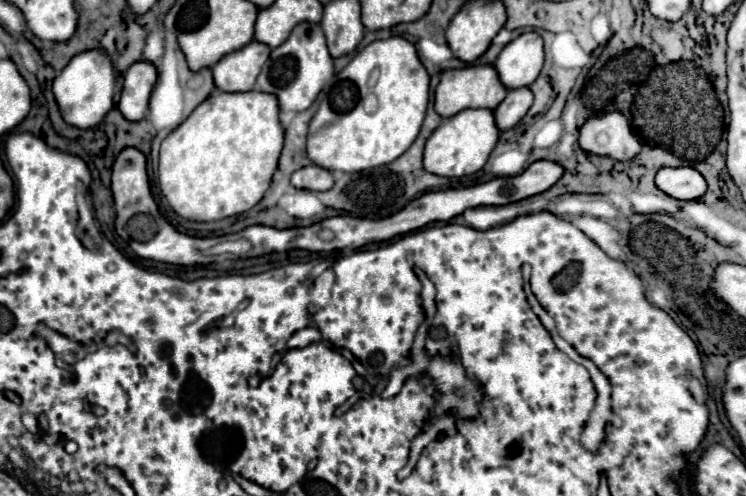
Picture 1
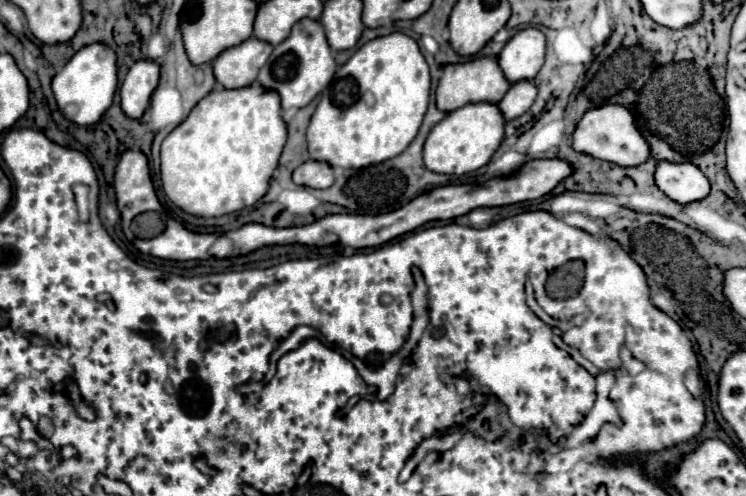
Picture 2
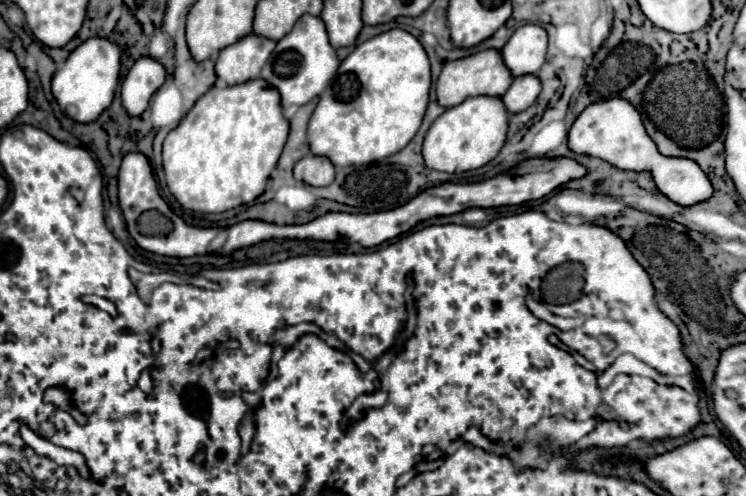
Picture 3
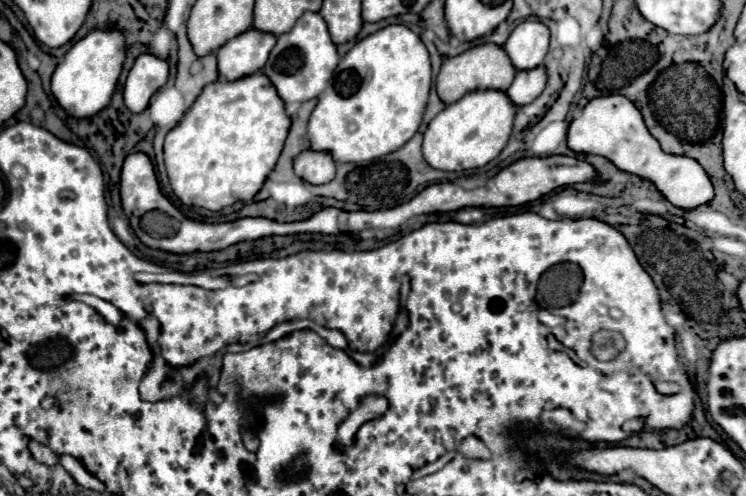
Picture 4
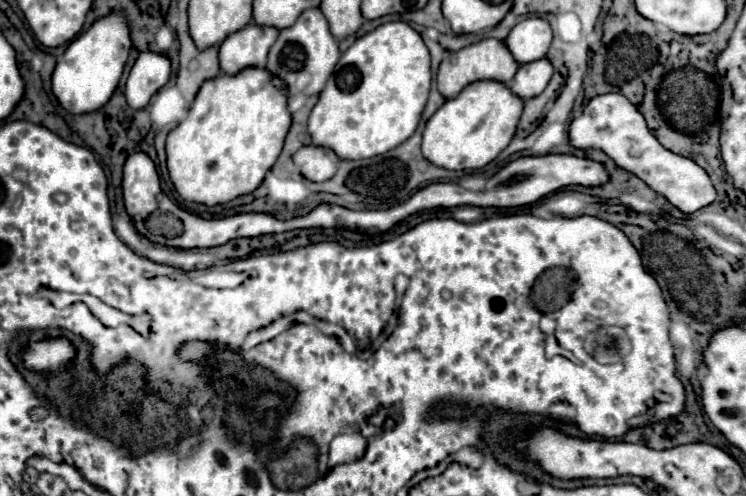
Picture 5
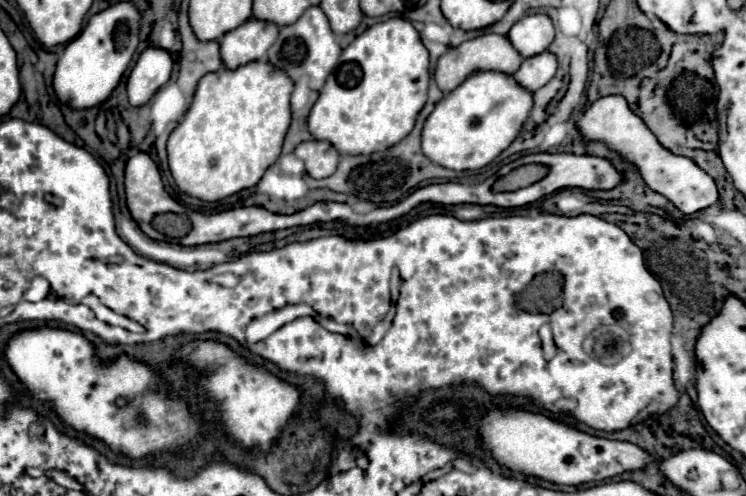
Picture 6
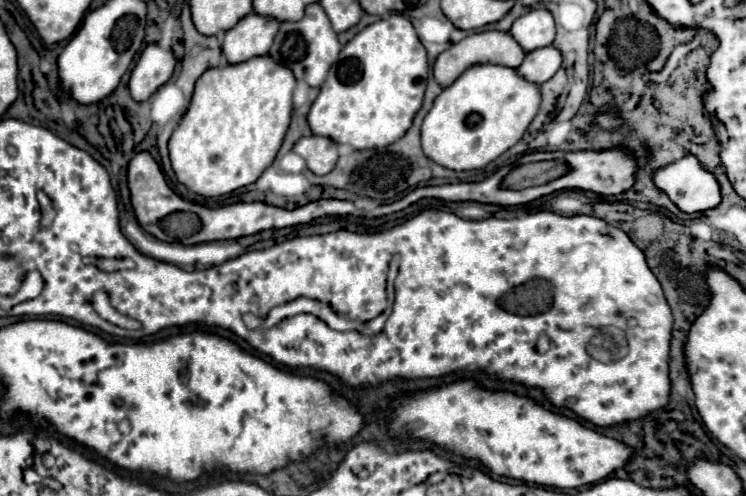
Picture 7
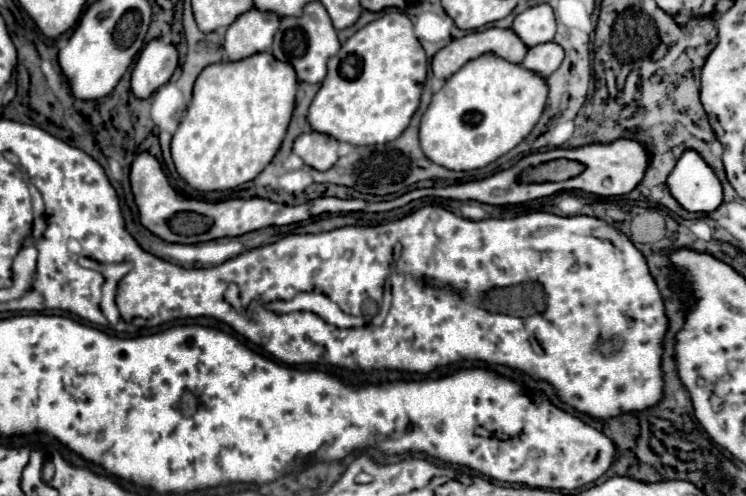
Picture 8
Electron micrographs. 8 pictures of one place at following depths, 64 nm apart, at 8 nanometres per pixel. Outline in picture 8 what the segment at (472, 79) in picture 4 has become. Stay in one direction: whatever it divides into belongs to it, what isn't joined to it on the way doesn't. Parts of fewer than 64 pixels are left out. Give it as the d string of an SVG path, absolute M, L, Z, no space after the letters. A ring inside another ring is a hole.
M488 28L472 32L448 42L442 50L438 50L432 58L432 72L436 78L446 80L468 60L484 52L494 52L504 60L520 64L528 52L528 46L510 28Z

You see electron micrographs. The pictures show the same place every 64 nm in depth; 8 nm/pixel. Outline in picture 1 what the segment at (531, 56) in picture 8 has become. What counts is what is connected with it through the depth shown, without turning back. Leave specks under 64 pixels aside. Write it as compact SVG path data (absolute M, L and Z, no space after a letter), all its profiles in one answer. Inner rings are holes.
M528 86L524 88L514 88L506 94L506 98L498 104L498 108L494 110L496 116L496 124L500 130L504 128L514 128L528 112L528 108L532 106L534 94Z

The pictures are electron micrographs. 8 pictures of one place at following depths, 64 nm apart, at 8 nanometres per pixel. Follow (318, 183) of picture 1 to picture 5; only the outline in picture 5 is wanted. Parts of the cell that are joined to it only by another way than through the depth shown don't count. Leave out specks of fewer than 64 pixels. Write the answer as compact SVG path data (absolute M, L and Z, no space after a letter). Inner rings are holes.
M302 146L294 154L294 162L300 168L302 176L312 180L312 182L324 182L336 174L338 166L338 156L334 150L324 148L324 146Z

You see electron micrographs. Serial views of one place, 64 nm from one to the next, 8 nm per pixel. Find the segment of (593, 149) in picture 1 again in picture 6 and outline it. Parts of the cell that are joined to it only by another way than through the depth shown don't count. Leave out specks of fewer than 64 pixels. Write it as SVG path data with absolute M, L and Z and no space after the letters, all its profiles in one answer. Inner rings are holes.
M620 96L600 98L590 106L590 110L578 122L578 128L584 140L604 140L612 150L618 150L622 156L636 156L636 166L640 168L644 182L652 190L666 196L680 212L694 214L718 202L720 196L714 180L702 168L698 168L694 160L676 156L666 148L662 148L656 142L654 134L648 132L648 128L642 124L642 120L636 114L632 114L624 98Z

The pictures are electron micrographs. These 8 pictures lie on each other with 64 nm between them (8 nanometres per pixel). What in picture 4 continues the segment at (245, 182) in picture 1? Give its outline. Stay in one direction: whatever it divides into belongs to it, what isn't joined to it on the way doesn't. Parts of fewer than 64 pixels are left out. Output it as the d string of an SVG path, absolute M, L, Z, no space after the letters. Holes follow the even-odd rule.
M262 72L258 74L250 74L250 76L244 76L244 78L238 78L234 82L230 80L216 80L208 86L204 86L204 90L200 92L200 96L196 98L196 102L192 104L192 108L186 112L186 116L182 118L182 122L172 128L166 136L166 142L164 142L164 162L166 162L166 172L168 172L168 180L170 180L170 186L174 190L174 194L186 204L186 206L198 206L198 208L206 208L206 210L220 210L224 206L230 206L238 200L250 200L264 184L266 176L270 174L270 170L274 168L280 152L282 152L282 146L284 146L284 140L286 140L286 134L288 134L288 128L290 128L290 116L286 114L284 110L284 102L280 100L274 84L268 80L268 76L264 76Z

